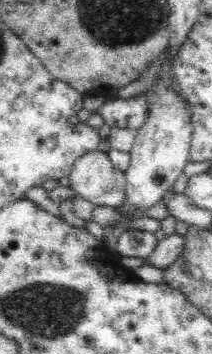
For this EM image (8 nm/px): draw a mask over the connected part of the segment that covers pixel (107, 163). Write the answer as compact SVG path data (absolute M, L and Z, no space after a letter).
M93 149L75 160L70 174L70 186L77 196L84 197L96 206L119 207L125 204L125 175L116 169L107 153Z

